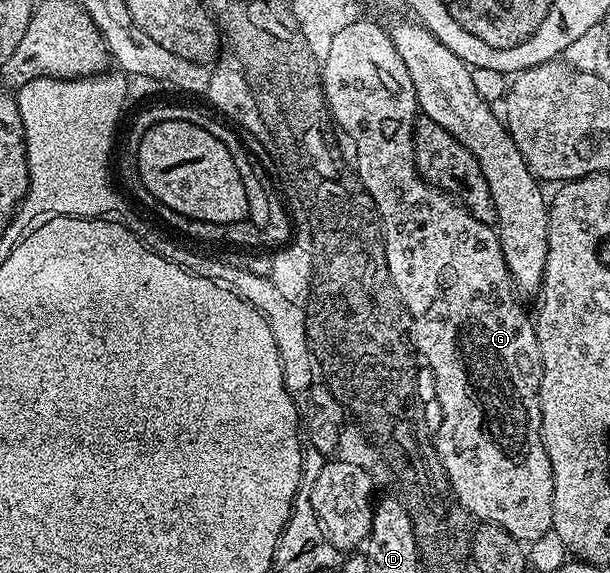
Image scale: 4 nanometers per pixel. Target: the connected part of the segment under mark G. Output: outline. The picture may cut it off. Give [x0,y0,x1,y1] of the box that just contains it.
[322,18,554,542]

